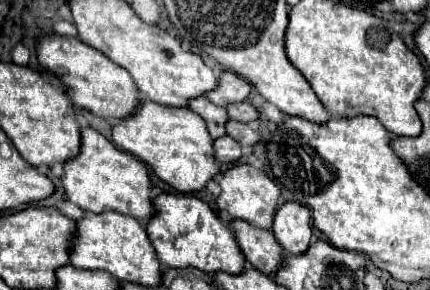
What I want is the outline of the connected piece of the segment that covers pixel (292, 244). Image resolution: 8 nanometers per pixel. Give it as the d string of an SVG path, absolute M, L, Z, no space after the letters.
M285 202L275 210L271 232L287 254L301 254L311 242L311 212L297 202Z

